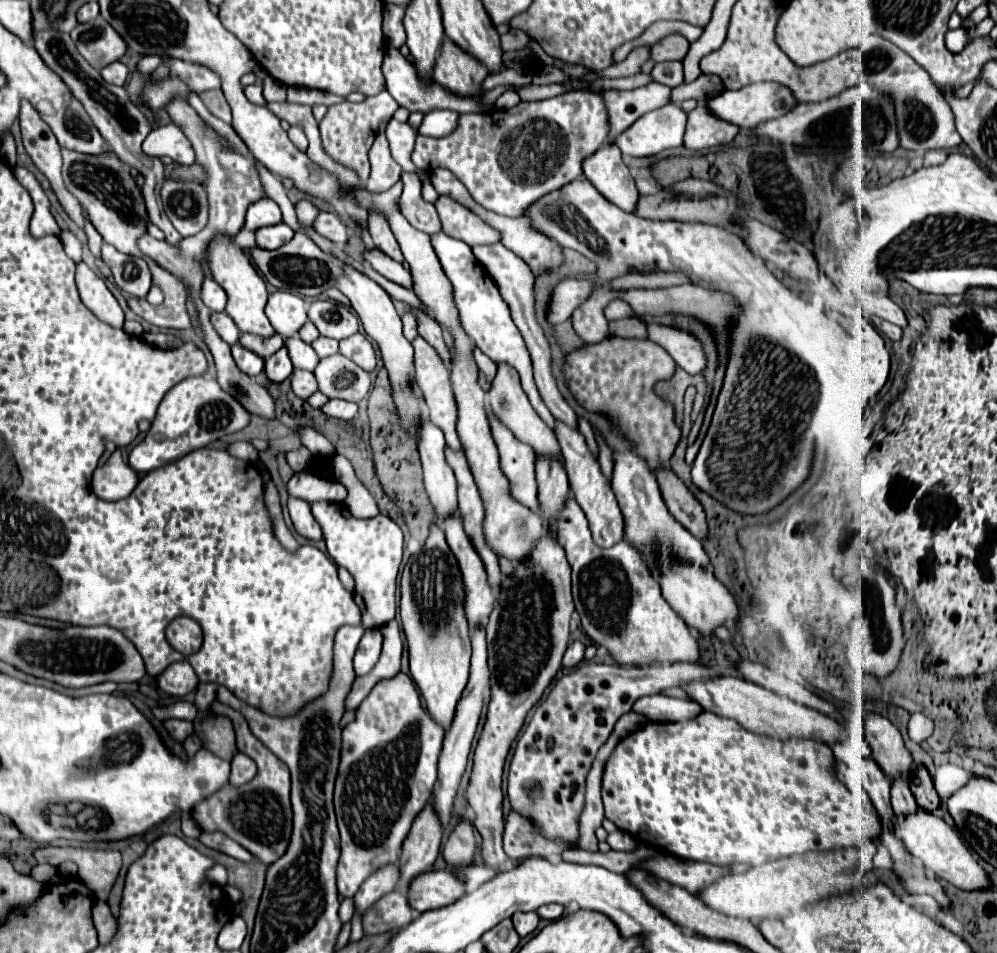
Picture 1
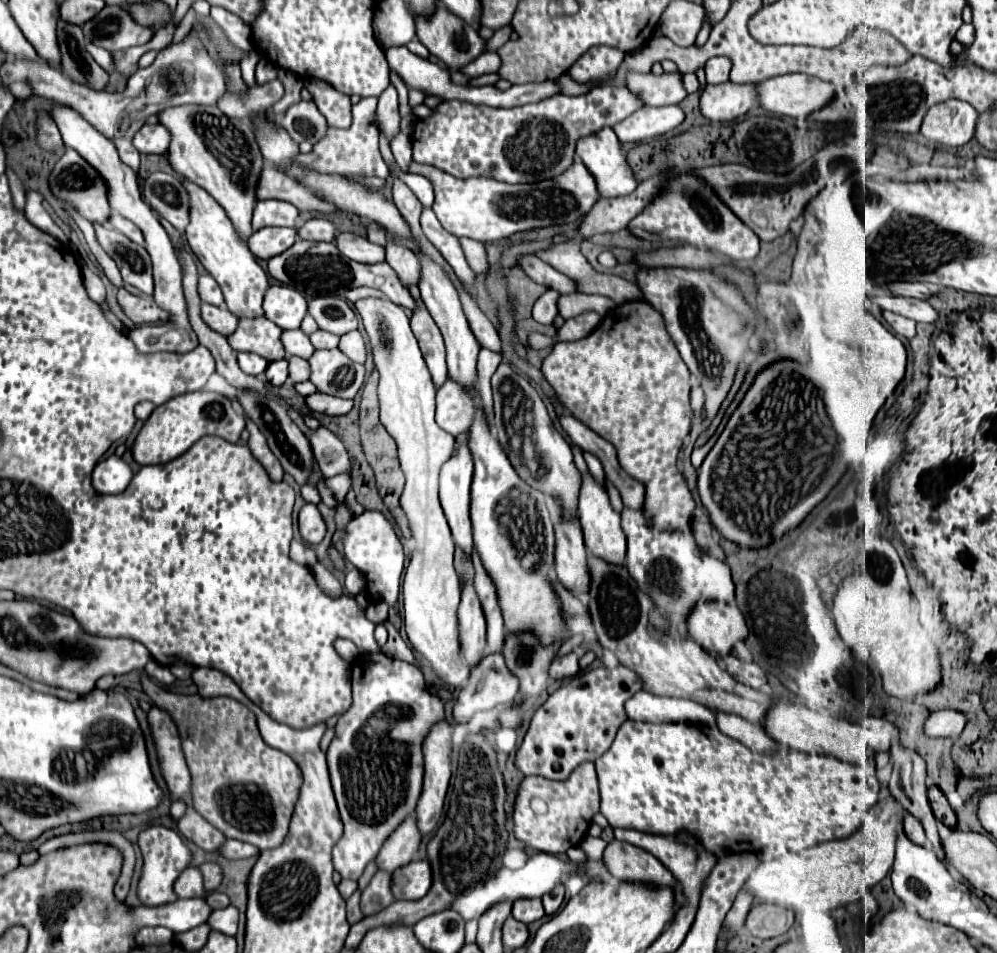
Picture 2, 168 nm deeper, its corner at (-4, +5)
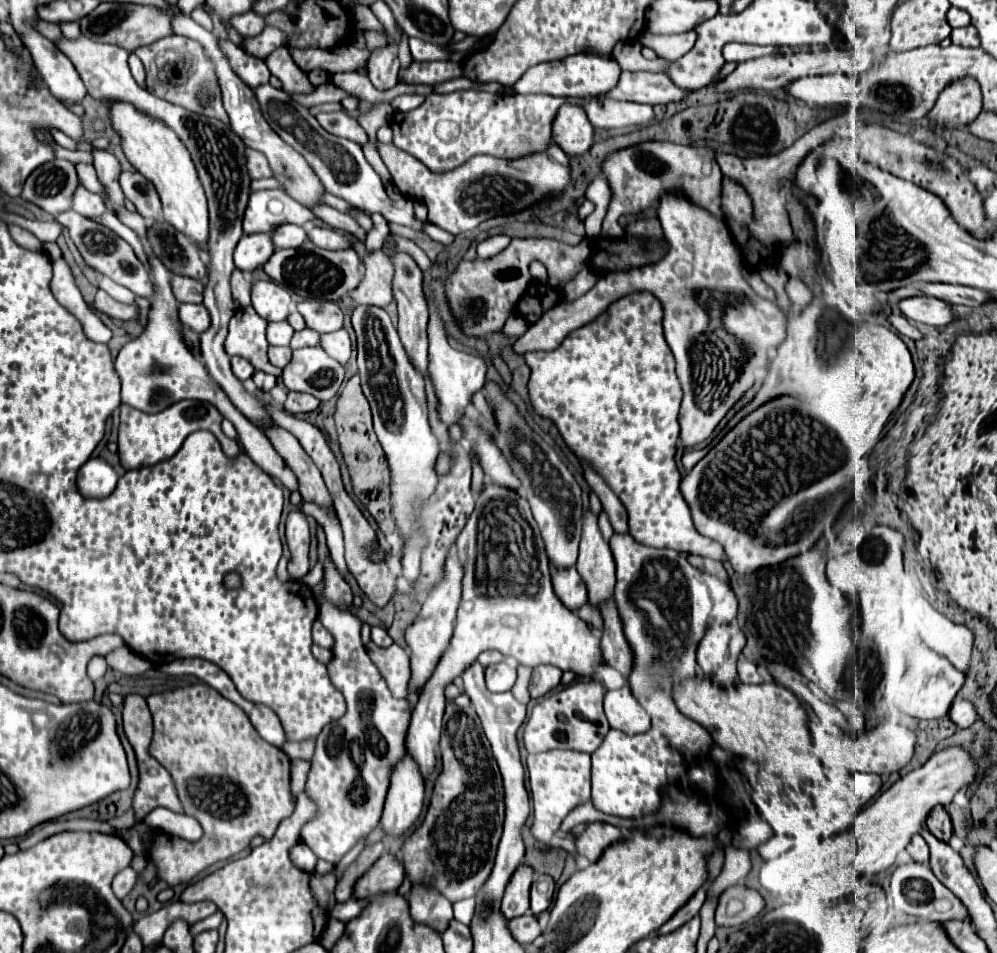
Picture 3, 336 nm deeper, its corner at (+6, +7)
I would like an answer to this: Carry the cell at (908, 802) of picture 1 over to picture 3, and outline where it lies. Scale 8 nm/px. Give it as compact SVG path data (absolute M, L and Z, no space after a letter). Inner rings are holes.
M919 835L913 837L913 841L907 847L907 853L911 855L913 861L919 861L919 863L927 863L929 861L929 847L927 847L925 839L919 837Z

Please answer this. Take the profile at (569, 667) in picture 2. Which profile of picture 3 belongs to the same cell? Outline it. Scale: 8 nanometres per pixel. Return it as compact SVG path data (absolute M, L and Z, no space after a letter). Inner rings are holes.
M539 665L533 669L531 685L529 685L529 695L531 699L539 699L559 687L561 683L561 669L551 667L551 665Z

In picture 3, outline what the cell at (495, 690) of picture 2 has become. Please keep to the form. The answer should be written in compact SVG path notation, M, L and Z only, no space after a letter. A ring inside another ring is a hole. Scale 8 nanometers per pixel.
M497 663L485 669L485 681L487 681L487 689L493 693L503 693L509 691L515 685L517 679L517 671L513 667L509 667L507 663Z

